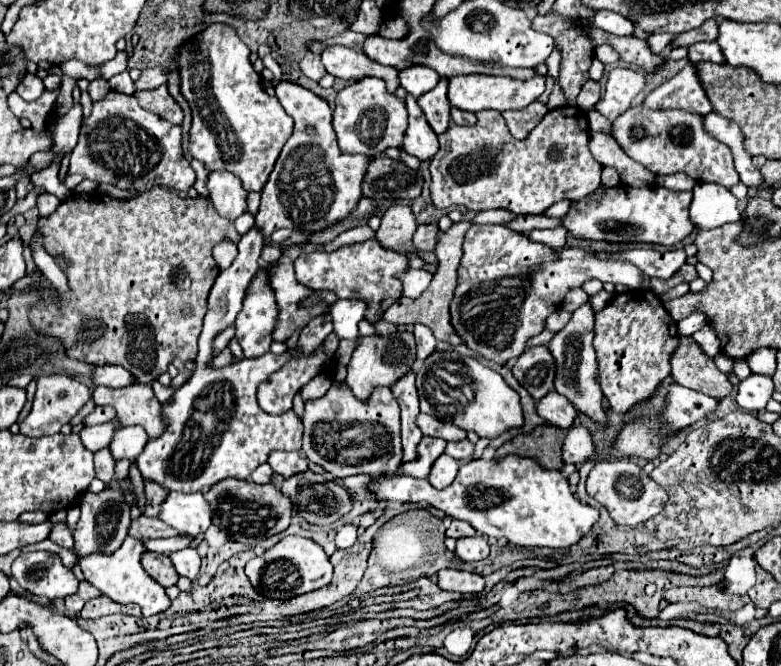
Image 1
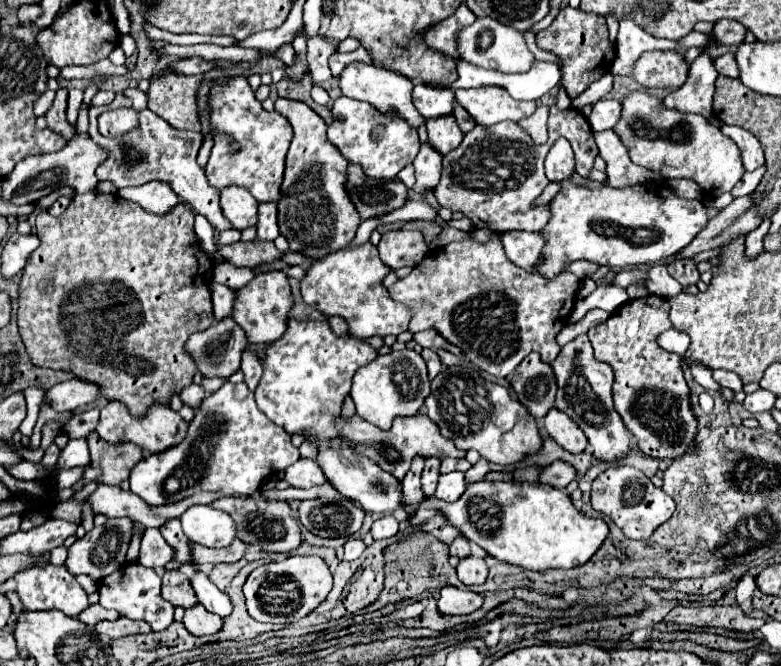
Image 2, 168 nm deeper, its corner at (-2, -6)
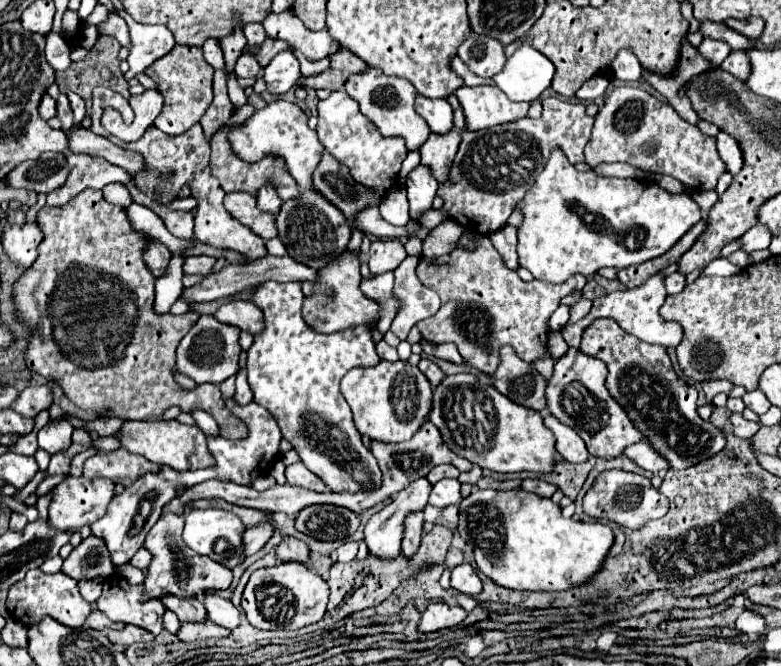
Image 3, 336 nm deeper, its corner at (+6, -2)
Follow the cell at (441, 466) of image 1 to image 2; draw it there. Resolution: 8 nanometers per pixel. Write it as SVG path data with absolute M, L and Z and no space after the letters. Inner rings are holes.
M450 472L450 474L440 474L440 482L436 488L436 498L444 502L454 502L462 496L466 490L466 480L462 472Z

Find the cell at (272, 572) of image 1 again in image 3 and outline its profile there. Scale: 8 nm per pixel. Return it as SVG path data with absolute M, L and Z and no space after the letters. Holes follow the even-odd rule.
M296 560L280 562L270 568L258 568L252 572L244 592L242 592L242 610L248 622L262 630L296 630L308 624L322 620L328 602L328 584L306 564Z

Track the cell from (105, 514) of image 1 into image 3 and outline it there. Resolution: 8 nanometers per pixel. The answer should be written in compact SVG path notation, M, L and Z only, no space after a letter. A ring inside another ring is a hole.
M94 534L84 538L64 560L62 572L74 580L106 578L114 572L106 542Z

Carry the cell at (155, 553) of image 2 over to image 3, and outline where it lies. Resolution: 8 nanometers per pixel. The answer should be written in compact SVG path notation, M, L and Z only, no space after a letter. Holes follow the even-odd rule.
M142 546L136 554L134 554L134 558L130 560L136 568L140 568L140 570L146 570L148 566L150 566L150 562L152 562L152 554Z

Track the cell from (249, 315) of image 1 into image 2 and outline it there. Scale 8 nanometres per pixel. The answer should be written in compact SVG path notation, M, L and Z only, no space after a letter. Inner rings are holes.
M244 352L242 354L242 372L244 372L244 382L246 386L254 392L258 382L260 382L260 376L262 376L262 364L260 364L260 358L254 354L254 352Z

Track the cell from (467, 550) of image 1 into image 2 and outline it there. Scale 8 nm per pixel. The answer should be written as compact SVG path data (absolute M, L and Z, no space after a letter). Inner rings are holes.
M462 558L458 564L458 578L464 586L476 586L476 584L484 584L488 576L488 566L482 558Z

